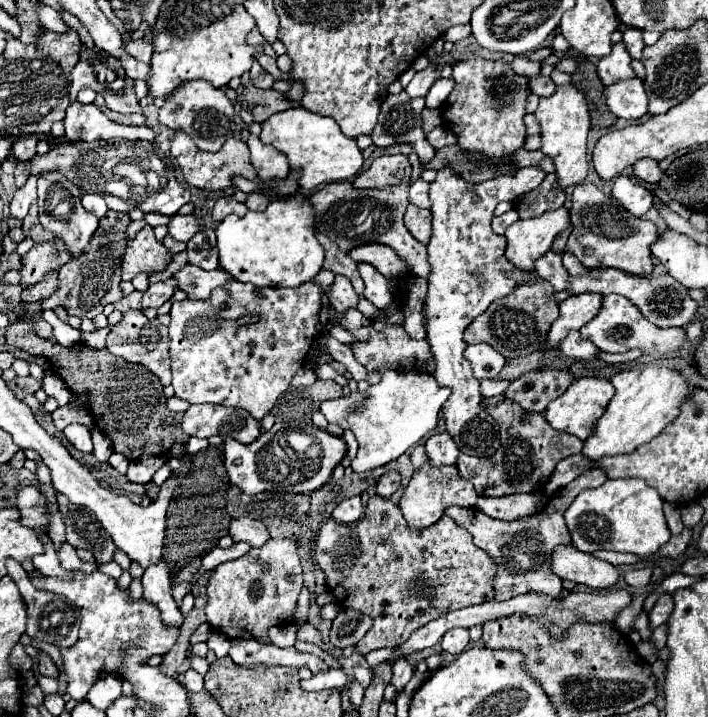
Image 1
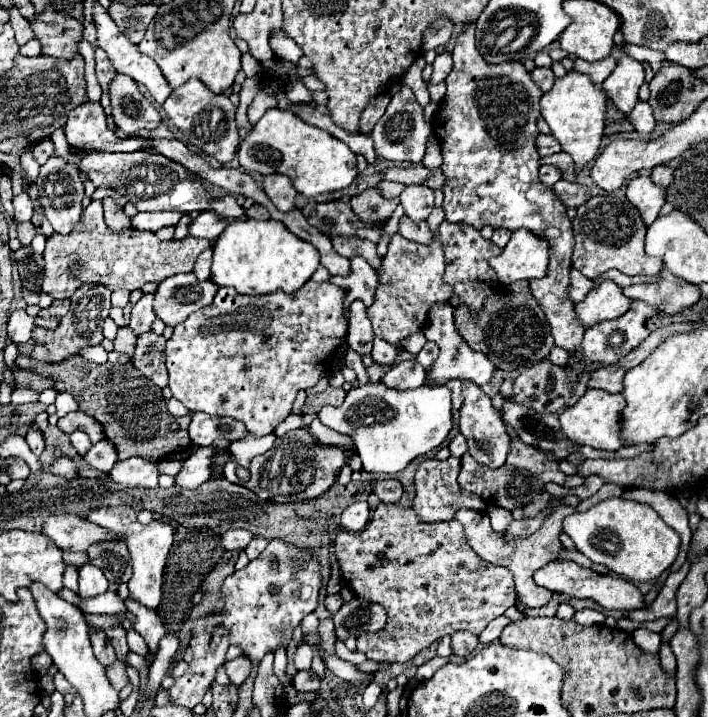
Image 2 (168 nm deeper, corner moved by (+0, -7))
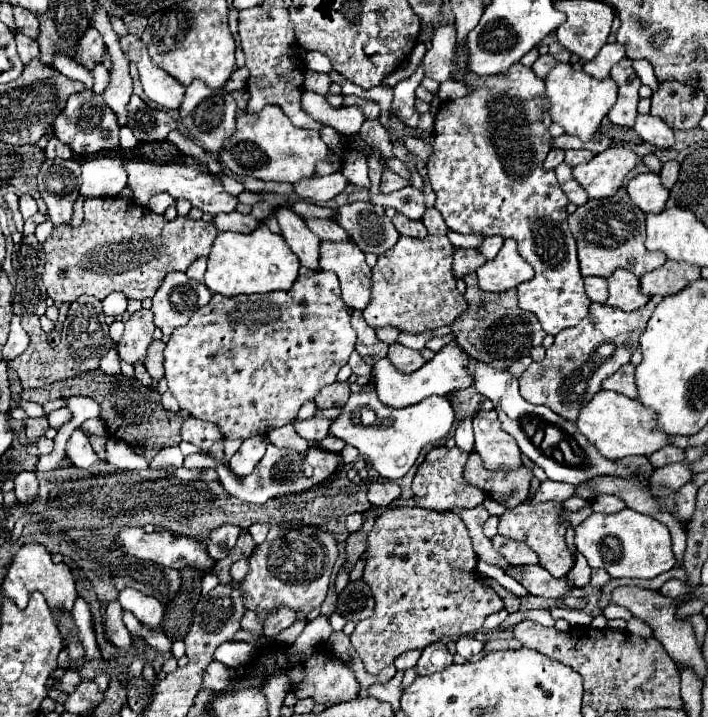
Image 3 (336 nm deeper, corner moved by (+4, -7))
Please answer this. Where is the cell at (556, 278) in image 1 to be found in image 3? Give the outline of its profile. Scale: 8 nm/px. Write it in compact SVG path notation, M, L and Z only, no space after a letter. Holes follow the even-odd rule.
M583 277L585 281L585 291L587 291L587 297L591 301L597 301L597 303L605 303L605 295L607 295L607 283L603 277Z

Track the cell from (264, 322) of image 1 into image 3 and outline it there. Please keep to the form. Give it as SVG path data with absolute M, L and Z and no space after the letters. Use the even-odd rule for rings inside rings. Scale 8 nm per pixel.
M319 271L311 277L299 277L289 291L263 295L225 297L215 293L211 301L199 307L187 325L177 327L165 347L165 379L169 391L183 411L221 427L227 439L247 439L267 435L297 417L299 407L329 383L347 363L355 349L355 331L349 323L349 311L341 299L339 279L333 273Z

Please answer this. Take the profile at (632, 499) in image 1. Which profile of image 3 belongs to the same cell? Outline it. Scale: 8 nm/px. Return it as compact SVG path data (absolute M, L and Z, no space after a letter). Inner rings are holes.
M623 509L619 513L591 513L575 527L575 547L593 569L605 569L611 577L653 579L675 567L669 529L657 519Z

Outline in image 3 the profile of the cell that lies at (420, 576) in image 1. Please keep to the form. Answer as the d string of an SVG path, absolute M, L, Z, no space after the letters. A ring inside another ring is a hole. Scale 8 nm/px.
M389 507L377 517L375 527L367 533L365 543L363 581L369 585L371 595L375 597L375 615L357 623L351 635L351 645L359 653L365 669L373 675L391 665L393 659L405 651L425 649L443 637L475 635L489 615L505 607L495 589L479 577L479 559L471 547L465 523L453 511L439 513L419 507Z

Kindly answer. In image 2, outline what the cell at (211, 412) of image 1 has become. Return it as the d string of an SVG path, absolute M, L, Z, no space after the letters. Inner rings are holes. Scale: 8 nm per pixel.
M193 413L191 425L189 425L189 437L193 445L211 445L215 439L225 437L229 441L237 441L247 433L245 425L237 419L219 417L219 415L207 415L207 413Z

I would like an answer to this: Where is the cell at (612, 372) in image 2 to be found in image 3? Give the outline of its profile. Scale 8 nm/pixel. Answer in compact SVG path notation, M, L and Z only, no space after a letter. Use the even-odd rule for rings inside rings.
M631 363L623 365L621 371L617 371L613 377L607 377L603 381L603 389L617 391L617 393L623 393L627 397L637 397L637 387L635 387L633 371L635 371L635 367Z

